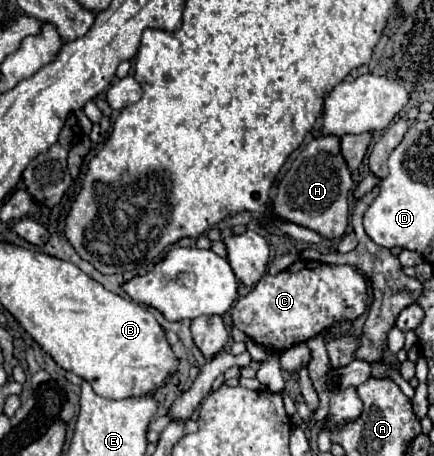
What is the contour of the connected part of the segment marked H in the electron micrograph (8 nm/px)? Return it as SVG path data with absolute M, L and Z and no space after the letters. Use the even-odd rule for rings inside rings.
M317 136L299 154L293 156L289 170L285 172L279 192L271 202L273 212L295 224L307 226L319 232L323 238L337 240L345 234L349 222L349 192L353 188L351 170L347 168L337 136Z

